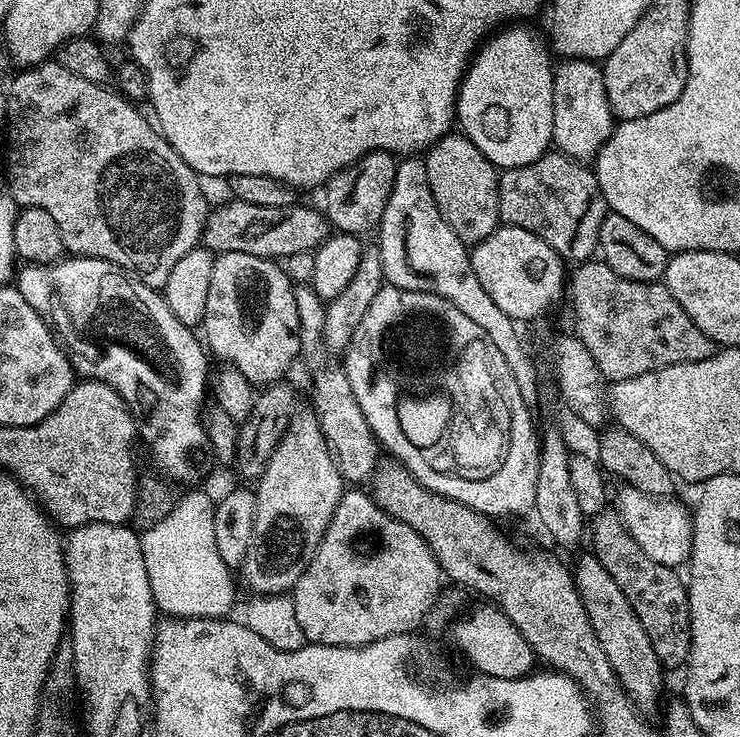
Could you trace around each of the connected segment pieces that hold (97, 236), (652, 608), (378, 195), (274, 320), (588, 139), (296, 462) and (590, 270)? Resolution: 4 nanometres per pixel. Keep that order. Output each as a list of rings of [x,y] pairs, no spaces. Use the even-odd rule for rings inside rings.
[[[55,62],[33,64],[31,68],[17,71],[17,76],[11,77],[12,85],[8,88],[8,184],[7,191],[12,193],[20,208],[37,208],[46,210],[46,214],[52,215],[58,231],[62,233],[62,242],[65,249],[71,255],[85,256],[86,258],[98,258],[118,266],[128,275],[141,280],[146,286],[157,290],[163,290],[166,286],[166,278],[170,278],[174,271],[174,265],[178,258],[190,254],[203,241],[204,227],[208,221],[210,203],[204,197],[200,189],[201,177],[186,162],[182,162],[173,148],[166,142],[166,138],[160,133],[159,127],[151,119],[148,120],[139,112],[133,101],[125,98],[119,91],[103,84],[86,82],[86,78],[78,78],[78,74],[70,74],[62,65]]]
[[[605,510],[595,517],[590,524],[590,540],[592,536],[591,555],[606,566],[610,578],[622,594],[626,594],[626,602],[638,614],[638,622],[642,622],[642,630],[646,630],[646,638],[650,638],[650,646],[654,646],[654,654],[658,654],[660,667],[683,669],[690,654],[690,610],[688,609],[688,590],[681,573],[674,568],[662,566],[662,562],[654,562],[638,550],[638,542],[630,538],[624,523],[615,511]]]
[[[368,152],[360,160],[328,179],[324,192],[322,211],[328,223],[340,234],[365,234],[379,229],[380,219],[394,186],[397,157],[390,152]]]
[[[219,253],[210,274],[210,290],[206,293],[202,336],[207,351],[215,359],[217,356],[227,367],[238,370],[238,374],[245,376],[253,386],[271,386],[283,381],[288,367],[295,362],[296,356],[301,355],[298,302],[294,302],[293,279],[275,260],[258,258],[254,254]]]
[[[588,58],[565,59],[557,63],[552,74],[552,97],[552,144],[574,160],[591,161],[608,141],[614,127],[614,117],[604,89],[603,67]]]
[[[297,411],[288,421],[288,431],[273,450],[254,491],[254,538],[250,550],[246,550],[239,575],[244,575],[252,594],[291,593],[306,566],[310,566],[326,534],[326,526],[330,526],[330,518],[334,518],[334,510],[346,491],[346,481],[340,475],[315,412]]]
[[[603,259],[577,263],[570,272],[570,300],[576,307],[575,336],[598,364],[605,381],[613,382],[656,372],[671,364],[702,362],[714,354],[709,336],[674,302],[663,282],[634,282],[614,274]]]

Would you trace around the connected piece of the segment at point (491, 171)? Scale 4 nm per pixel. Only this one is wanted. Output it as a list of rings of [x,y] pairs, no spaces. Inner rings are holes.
[[[463,134],[443,136],[437,144],[433,144],[431,148],[427,149],[424,165],[430,182],[430,190],[434,194],[434,202],[438,206],[442,218],[446,218],[450,230],[454,230],[454,234],[458,234],[462,243],[475,246],[487,238],[490,233],[496,231],[501,223],[498,170],[485,158],[482,150],[478,150],[478,146],[474,146],[474,142],[470,142],[468,137]]]

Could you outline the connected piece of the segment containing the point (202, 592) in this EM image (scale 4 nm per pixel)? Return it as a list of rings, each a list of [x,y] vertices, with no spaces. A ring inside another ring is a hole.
[[[188,490],[177,499],[174,510],[154,526],[143,529],[140,536],[142,558],[146,562],[146,578],[150,578],[150,590],[156,599],[156,607],[165,617],[181,620],[219,620],[227,617],[236,600],[236,588],[232,585],[233,573],[218,555],[218,545],[214,542],[213,497],[200,490]]]

